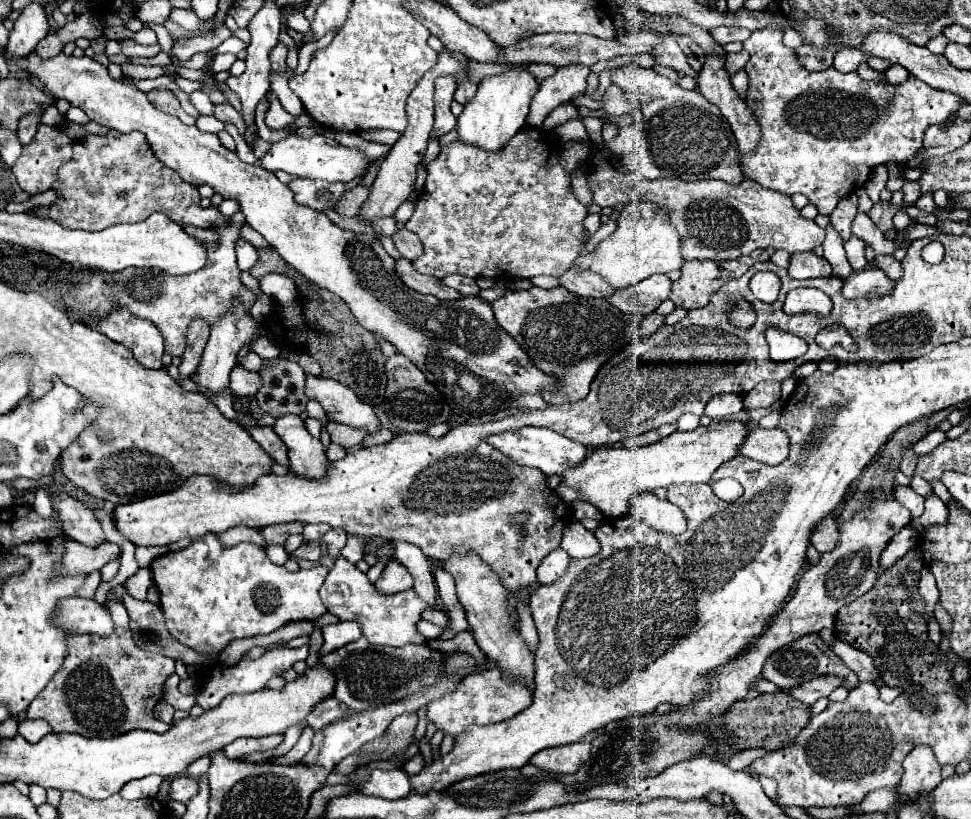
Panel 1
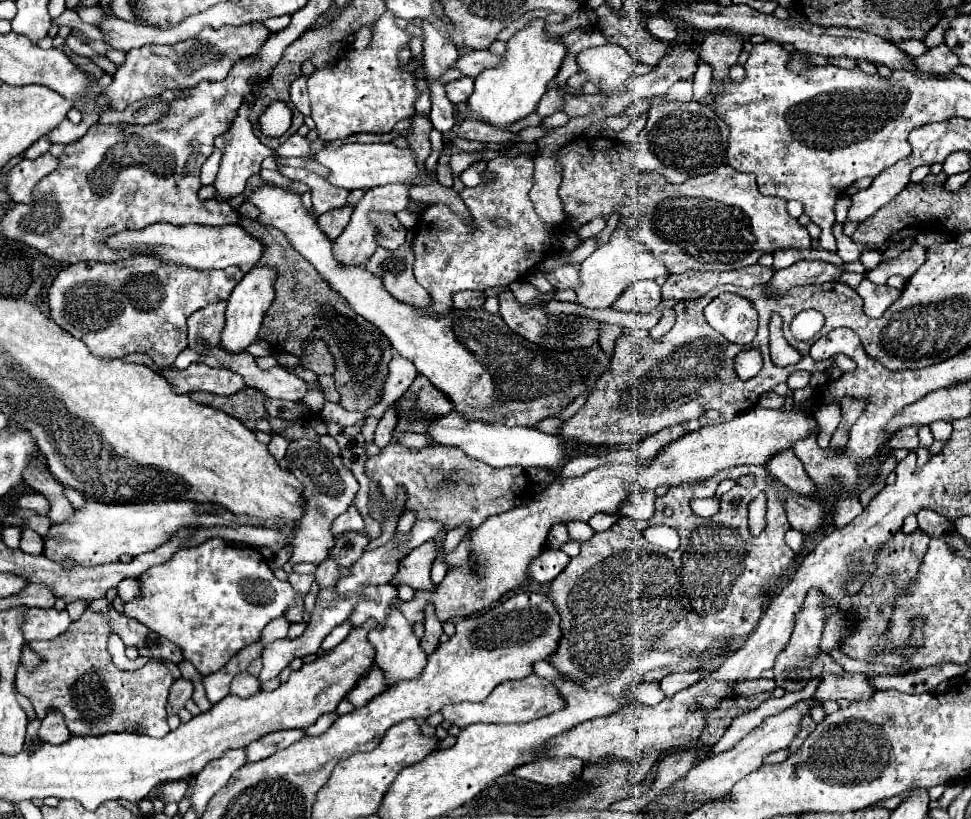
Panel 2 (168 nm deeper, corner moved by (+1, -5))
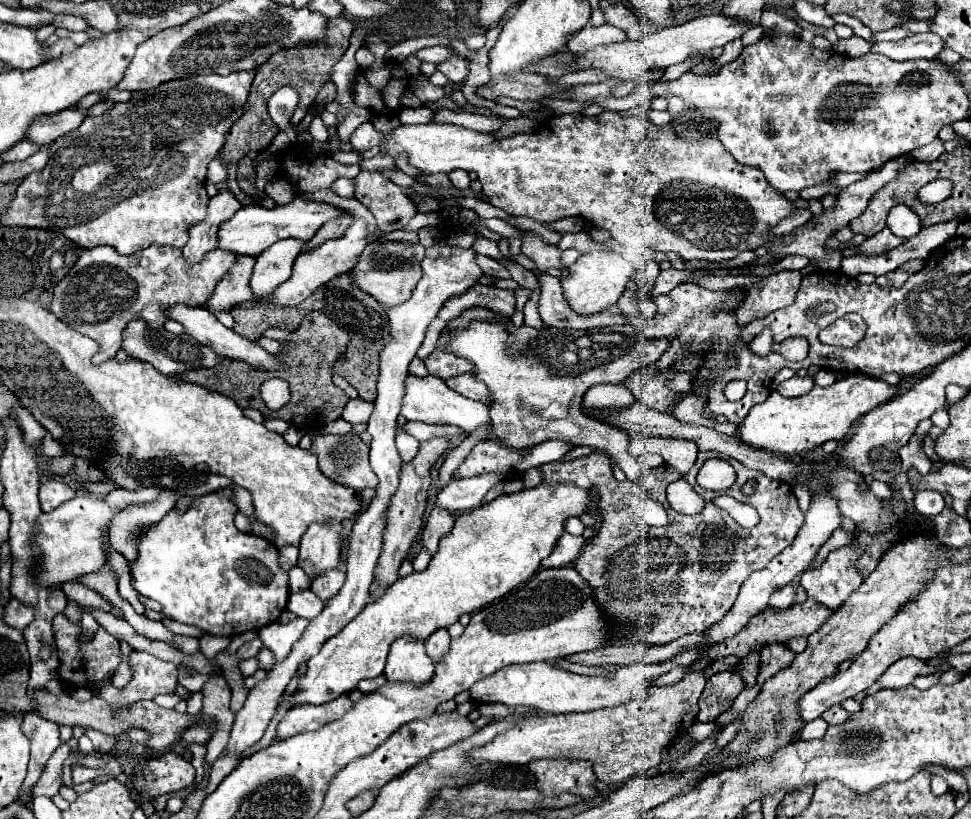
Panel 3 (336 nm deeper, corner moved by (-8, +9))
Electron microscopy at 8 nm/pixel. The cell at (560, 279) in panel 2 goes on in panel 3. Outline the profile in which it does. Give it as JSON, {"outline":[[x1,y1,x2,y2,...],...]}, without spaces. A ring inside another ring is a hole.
{"outline":[[523,233,523,247,521,253,531,257,537,263,537,271,549,268,562,268,561,250,558,246,545,243,535,233]]}

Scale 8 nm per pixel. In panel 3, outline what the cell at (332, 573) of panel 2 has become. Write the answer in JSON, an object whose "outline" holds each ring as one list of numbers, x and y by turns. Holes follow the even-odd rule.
{"outline":[[329,569,329,571,325,571,325,573,315,577,315,581,311,583,311,591,325,601,325,599,337,595,337,591,343,585,343,581,345,581,345,571]]}

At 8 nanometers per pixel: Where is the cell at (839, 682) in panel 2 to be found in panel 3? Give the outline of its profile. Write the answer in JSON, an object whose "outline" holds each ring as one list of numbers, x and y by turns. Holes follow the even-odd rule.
{"outline":[[905,657,905,659,899,659,895,661,879,679,877,683,885,689,901,689,905,685,909,685,917,675,929,675,929,673,935,673,937,669,949,669,951,665,949,663,943,663,941,667,931,667,927,665,925,661,921,659,915,659,915,657]]}

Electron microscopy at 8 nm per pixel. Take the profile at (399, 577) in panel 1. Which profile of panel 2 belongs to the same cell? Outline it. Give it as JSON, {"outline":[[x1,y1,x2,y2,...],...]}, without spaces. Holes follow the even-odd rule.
{"outline":[[428,541,416,551,408,553,402,563,398,575,392,579,392,585,410,585,412,589,424,589,424,591,434,591,434,583,430,579,430,565,434,563,438,555,438,545,436,541]]}

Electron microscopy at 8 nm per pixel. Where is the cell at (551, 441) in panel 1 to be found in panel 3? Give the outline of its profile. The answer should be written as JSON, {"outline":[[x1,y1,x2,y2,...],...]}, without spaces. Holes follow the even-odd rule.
{"outline":[[407,375,401,415,407,417,409,421,423,421,423,423,433,423,433,425,455,425,467,435,479,433,487,441,501,441,493,429,493,421,489,417,489,407,485,403,467,399,459,393,453,393,443,383,443,379,433,377,433,375,425,377,425,379,417,379,417,377]]}

